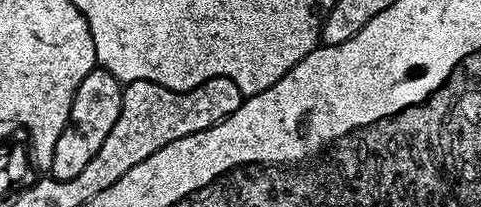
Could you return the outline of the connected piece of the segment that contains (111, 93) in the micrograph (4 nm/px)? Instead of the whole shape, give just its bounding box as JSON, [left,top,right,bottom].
[49,67,123,181]

